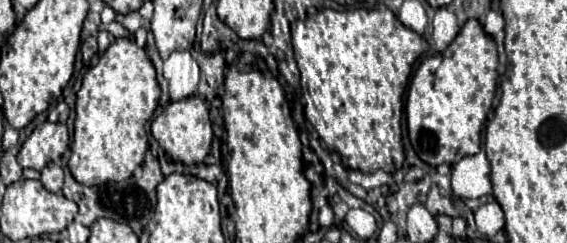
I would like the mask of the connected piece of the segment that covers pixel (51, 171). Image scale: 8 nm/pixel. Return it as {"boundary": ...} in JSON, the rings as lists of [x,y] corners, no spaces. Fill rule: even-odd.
{"boundary":[[[49,163],[43,171],[41,171],[41,183],[47,191],[51,193],[61,193],[63,187],[63,169],[55,163]]]}

